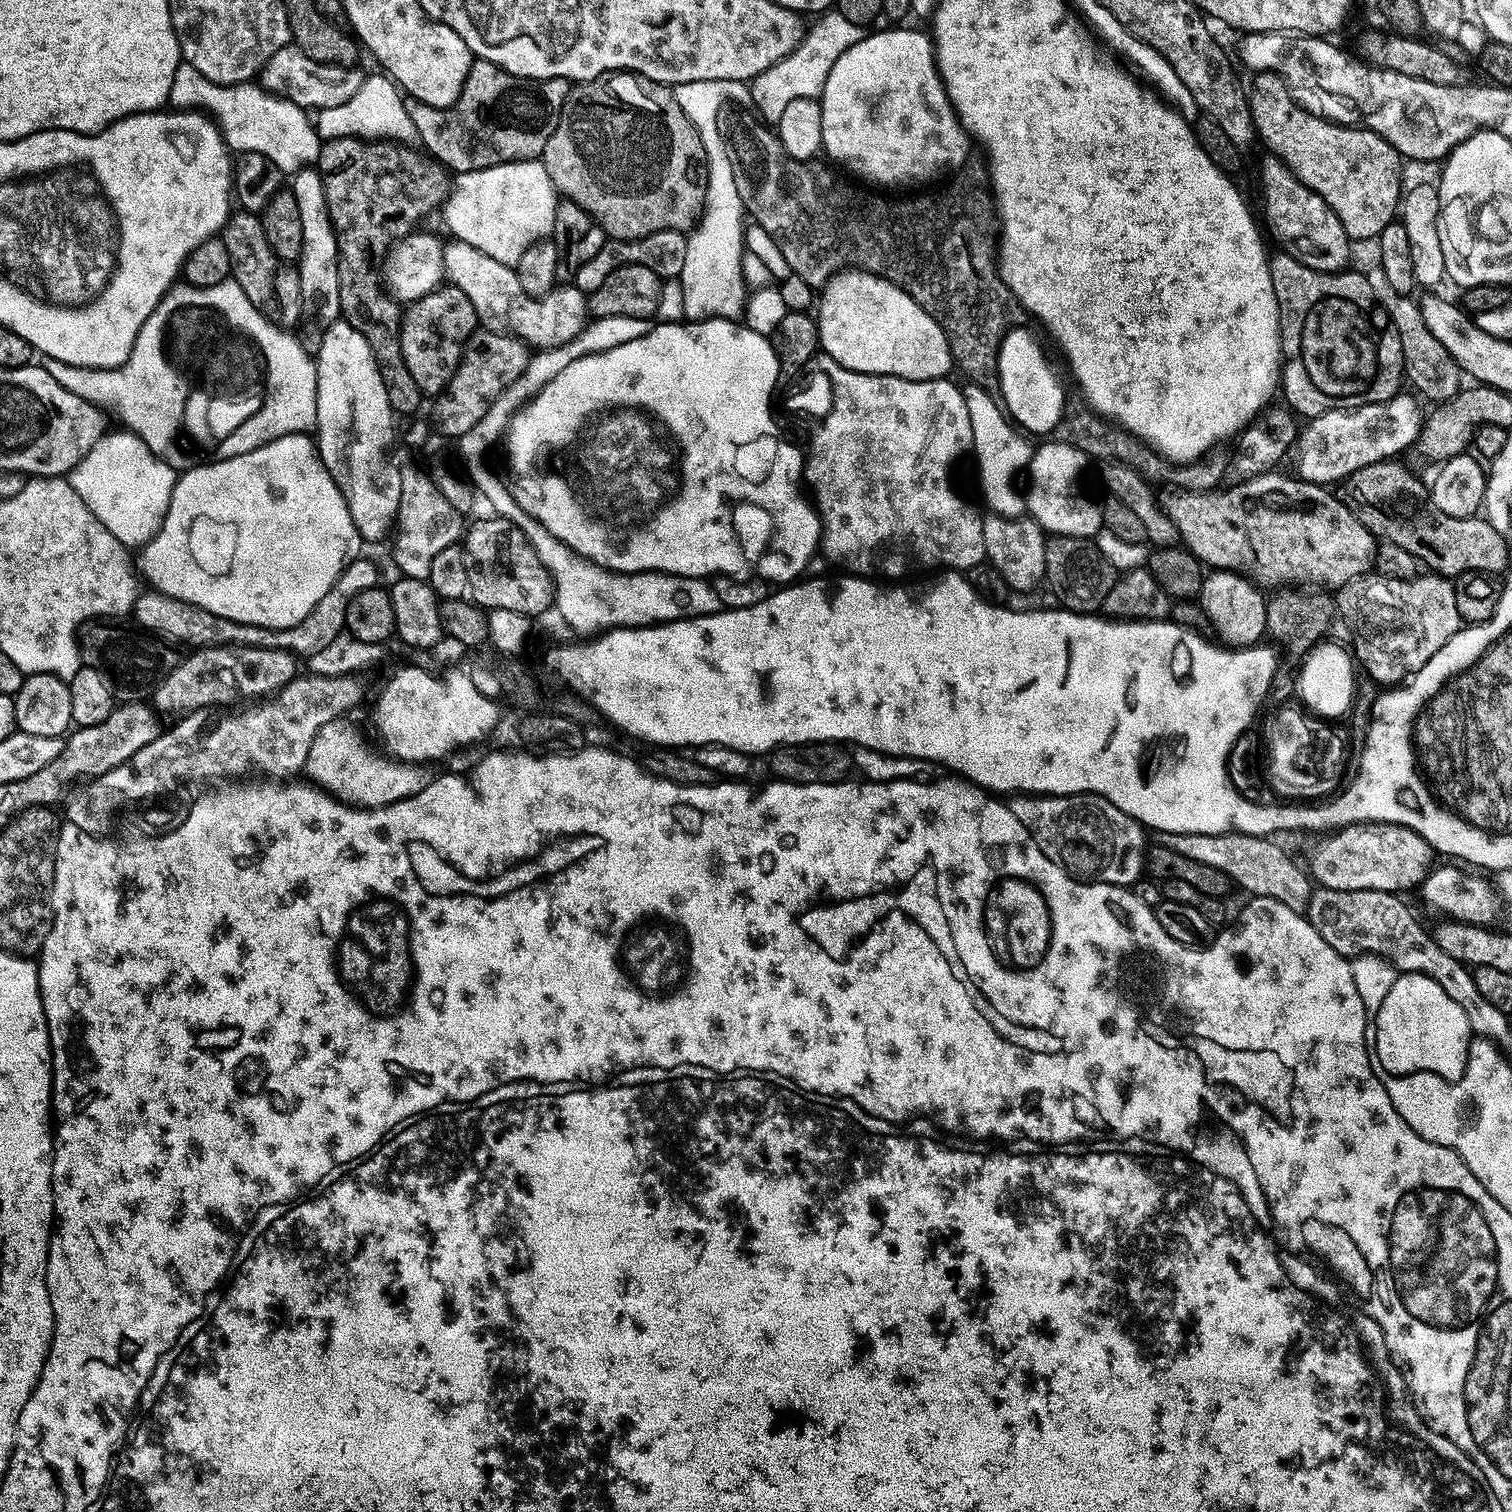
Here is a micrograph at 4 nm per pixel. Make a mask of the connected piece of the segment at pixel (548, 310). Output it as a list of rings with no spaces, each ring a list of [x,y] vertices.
[[[462,238],[444,244],[444,274],[447,283],[452,284],[470,302],[474,302],[477,321],[487,331],[507,332],[516,336],[533,349],[561,347],[583,331],[590,320],[590,300],[575,286],[557,286],[546,295],[538,297],[526,294],[518,286],[515,267],[482,254]]]

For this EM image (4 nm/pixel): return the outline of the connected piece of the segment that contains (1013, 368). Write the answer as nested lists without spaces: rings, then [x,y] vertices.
[[[1014,326],[1005,333],[997,356],[997,377],[1005,411],[1023,431],[1048,435],[1055,431],[1066,410],[1064,390],[1041,346],[1026,329]]]

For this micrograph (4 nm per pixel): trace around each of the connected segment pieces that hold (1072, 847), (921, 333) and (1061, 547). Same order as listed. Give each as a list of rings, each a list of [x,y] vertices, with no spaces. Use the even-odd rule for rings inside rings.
[[[1079,792],[1063,798],[1036,798],[1028,812],[1017,807],[1015,814],[1038,842],[1038,850],[1061,864],[1071,876],[1102,884],[1135,885],[1140,871],[1146,868],[1145,829],[1130,818],[1114,802],[1092,792]]]
[[[841,270],[824,285],[818,296],[818,308],[819,304],[820,348],[834,362],[855,372],[897,376],[907,380],[939,380],[947,377],[948,371],[953,371],[948,335],[922,305],[914,302],[910,293],[885,276],[876,276],[865,270]]]
[[[1049,535],[1046,540],[1046,584],[1052,587],[1052,592],[1061,600],[1063,607],[1070,612],[1092,614],[1100,609],[1106,594],[1114,590],[1118,579],[1118,571],[1092,545],[1091,539],[1083,536]]]

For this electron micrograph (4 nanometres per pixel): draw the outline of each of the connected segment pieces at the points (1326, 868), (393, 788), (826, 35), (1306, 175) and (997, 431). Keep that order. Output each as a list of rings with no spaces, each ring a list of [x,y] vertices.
[[[1373,823],[1347,824],[1345,828],[1333,831],[1332,837],[1324,841],[1312,856],[1310,876],[1317,885],[1338,890],[1378,890],[1379,892],[1403,893],[1403,888],[1423,885],[1424,877],[1433,871],[1434,850],[1420,835],[1401,824]]]
[[[341,718],[326,722],[326,726],[322,726],[318,730],[314,742],[310,742],[310,754],[306,758],[303,771],[308,772],[309,776],[307,777],[311,781],[314,781],[329,793],[337,794],[353,805],[363,808],[381,808],[387,804],[393,804],[418,794],[418,790],[422,790],[434,778],[434,772],[431,772],[428,768],[422,768],[426,766],[421,766],[416,762],[405,762],[399,758],[391,759],[387,760],[386,757],[371,752],[368,749],[367,742],[360,737],[359,730],[348,721],[348,718]]]
[[[828,10],[815,17],[810,27],[804,33],[804,41],[801,42],[792,53],[783,56],[774,66],[762,70],[750,82],[752,88],[752,100],[755,111],[765,121],[775,122],[782,118],[782,110],[786,110],[787,104],[794,102],[794,98],[810,98],[815,100],[824,93],[826,78],[830,78],[830,70],[834,70],[834,62],[850,50],[859,40],[864,39],[866,28],[863,24],[850,22],[838,10]]]
[[[1258,72],[1251,78],[1252,88],[1250,84],[1247,89],[1248,105],[1259,143],[1264,143],[1271,155],[1277,156],[1294,176],[1317,192],[1326,206],[1338,214],[1349,240],[1375,241],[1382,230],[1397,219],[1401,207],[1400,152],[1394,150],[1386,138],[1368,128],[1333,124],[1307,107],[1299,108],[1288,97],[1290,92],[1281,76]]]
[[[971,382],[962,391],[970,413],[972,452],[976,454],[980,488],[988,510],[998,516],[1019,519],[1025,515],[1027,499],[1013,487],[1014,478],[1027,467],[1034,451],[1033,445],[1030,446],[1028,438],[1009,420],[991,393]]]

